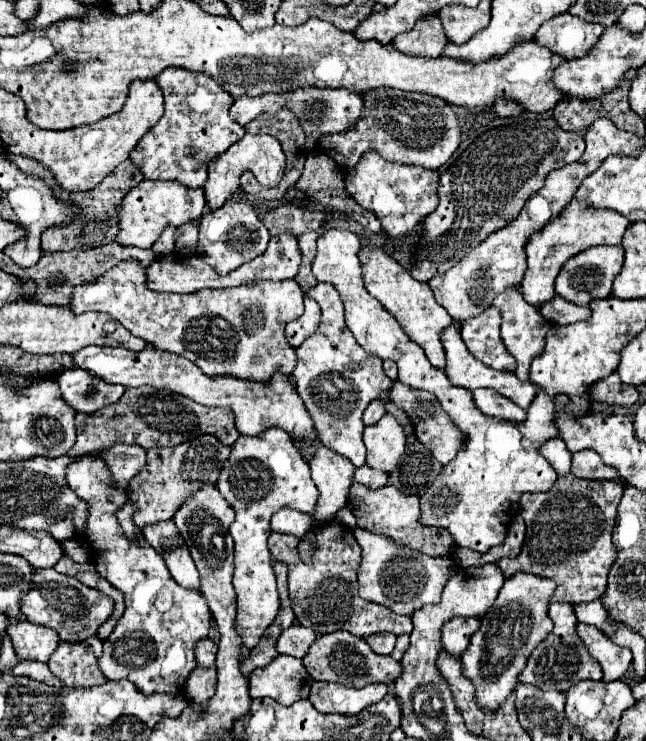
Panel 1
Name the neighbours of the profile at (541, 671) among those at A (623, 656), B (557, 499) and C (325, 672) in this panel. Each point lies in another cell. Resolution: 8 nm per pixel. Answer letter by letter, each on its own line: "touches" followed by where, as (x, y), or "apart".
A: touches (589, 652)
B: touches (562, 602)
C: apart

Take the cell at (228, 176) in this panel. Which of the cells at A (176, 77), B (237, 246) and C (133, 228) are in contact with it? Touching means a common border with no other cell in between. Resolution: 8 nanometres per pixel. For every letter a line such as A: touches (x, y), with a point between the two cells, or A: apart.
A: touches (218, 157)
B: touches (222, 205)
C: touches (204, 196)

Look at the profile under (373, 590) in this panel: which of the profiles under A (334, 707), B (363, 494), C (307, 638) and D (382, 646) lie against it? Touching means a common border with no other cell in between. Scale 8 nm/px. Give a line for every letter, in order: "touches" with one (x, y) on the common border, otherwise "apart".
A: apart
B: touches (400, 545)
C: apart
D: apart

